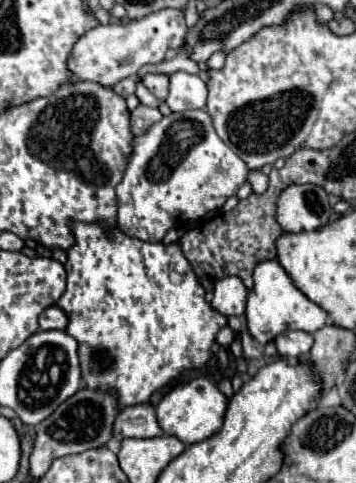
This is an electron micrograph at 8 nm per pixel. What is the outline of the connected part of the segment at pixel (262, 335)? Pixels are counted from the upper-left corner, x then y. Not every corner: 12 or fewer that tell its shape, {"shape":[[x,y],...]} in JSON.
{"shape":[[279,260],[257,264],[245,316],[265,346],[287,330],[313,334],[327,314]]}

